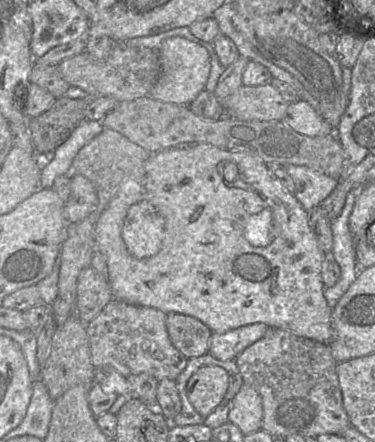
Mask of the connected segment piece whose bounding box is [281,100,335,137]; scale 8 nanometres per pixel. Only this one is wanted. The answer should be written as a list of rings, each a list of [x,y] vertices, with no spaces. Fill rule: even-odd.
[[[297,100],[290,103],[281,120],[296,132],[311,137],[326,136],[328,134],[334,134],[335,131],[335,129],[304,100]]]

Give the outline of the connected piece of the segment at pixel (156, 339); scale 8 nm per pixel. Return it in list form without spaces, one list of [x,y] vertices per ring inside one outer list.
[[[112,299],[97,316],[85,323],[93,366],[96,368],[109,365],[126,378],[130,375],[146,373],[158,381],[163,379],[176,381],[179,374],[185,369],[188,359],[171,343],[165,318],[166,314],[156,308],[128,304]]]

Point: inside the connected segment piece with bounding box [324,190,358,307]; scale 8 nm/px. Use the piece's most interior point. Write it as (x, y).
(342, 251)

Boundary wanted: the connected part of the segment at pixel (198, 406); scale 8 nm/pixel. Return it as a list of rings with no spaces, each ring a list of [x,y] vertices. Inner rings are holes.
[[[205,366],[190,377],[186,385],[186,394],[195,410],[205,418],[220,404],[228,385],[225,369]]]

